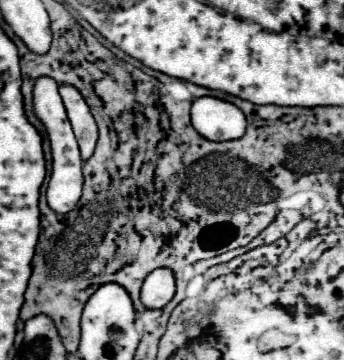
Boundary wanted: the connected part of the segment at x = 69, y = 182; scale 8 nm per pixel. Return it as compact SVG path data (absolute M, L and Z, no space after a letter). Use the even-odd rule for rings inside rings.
M48 76L38 78L36 84L34 84L34 112L44 122L46 130L48 130L50 146L52 146L52 176L50 176L48 190L46 190L48 206L54 212L66 214L76 206L76 202L80 200L80 194L82 194L82 182L84 182L84 178L82 178L82 158L80 158L80 148L76 144L70 120L68 120L66 110L64 110L62 98L58 94L58 84Z

